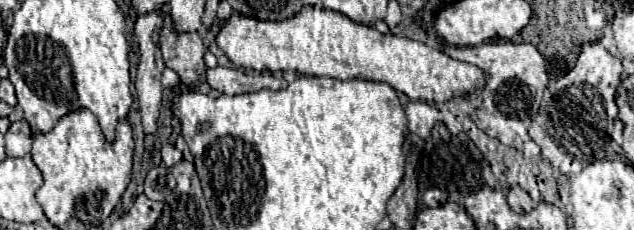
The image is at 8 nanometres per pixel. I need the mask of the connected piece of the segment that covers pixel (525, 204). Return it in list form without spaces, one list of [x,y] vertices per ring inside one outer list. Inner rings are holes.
[[[512,186],[508,192],[508,204],[516,214],[524,214],[530,212],[536,204],[532,202],[532,198],[528,196],[528,192],[524,192],[520,186]]]

